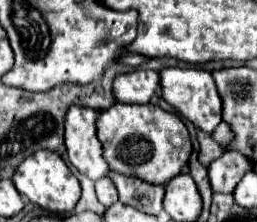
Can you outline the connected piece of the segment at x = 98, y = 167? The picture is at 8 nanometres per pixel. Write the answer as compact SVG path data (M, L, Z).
M70 107L64 135L70 163L92 181L110 173L110 167L104 161L104 149L96 139L96 115L98 113L88 107Z

